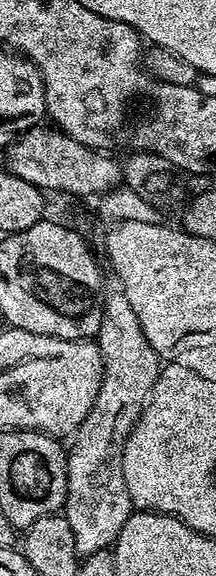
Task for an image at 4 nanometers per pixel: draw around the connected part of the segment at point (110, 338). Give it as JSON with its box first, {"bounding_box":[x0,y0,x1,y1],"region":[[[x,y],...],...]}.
{"bounding_box":[61,290,161,557],"region":[[[121,290],[114,291],[103,297],[97,337],[103,363],[101,390],[93,410],[89,410],[85,422],[70,437],[67,448],[67,501],[61,512],[73,529],[73,542],[80,557],[111,548],[117,534],[121,534],[121,526],[131,516],[133,505],[129,490],[125,490],[123,447],[143,413],[161,367],[161,358],[149,346],[137,314],[129,306],[129,298]]]}

